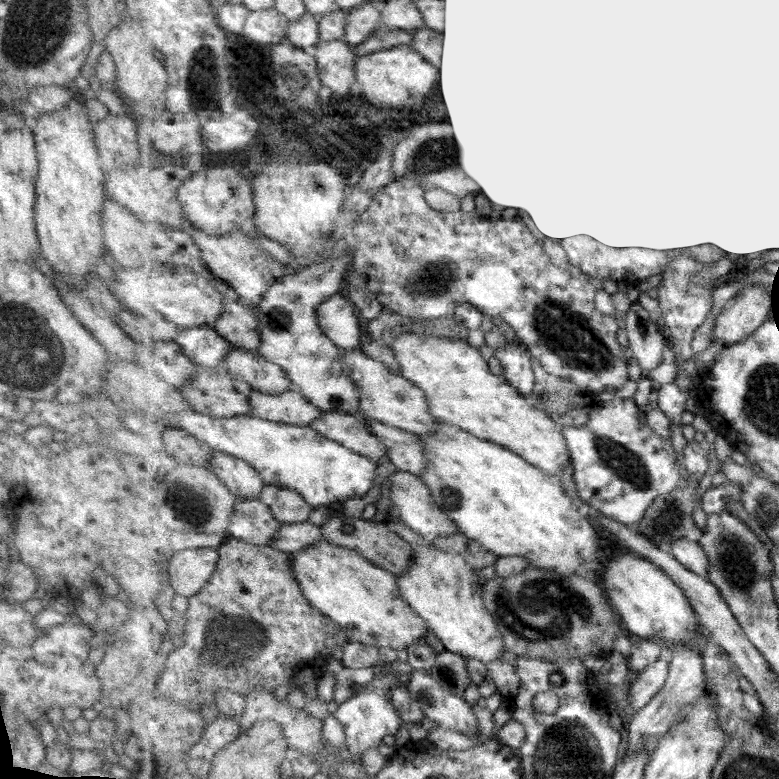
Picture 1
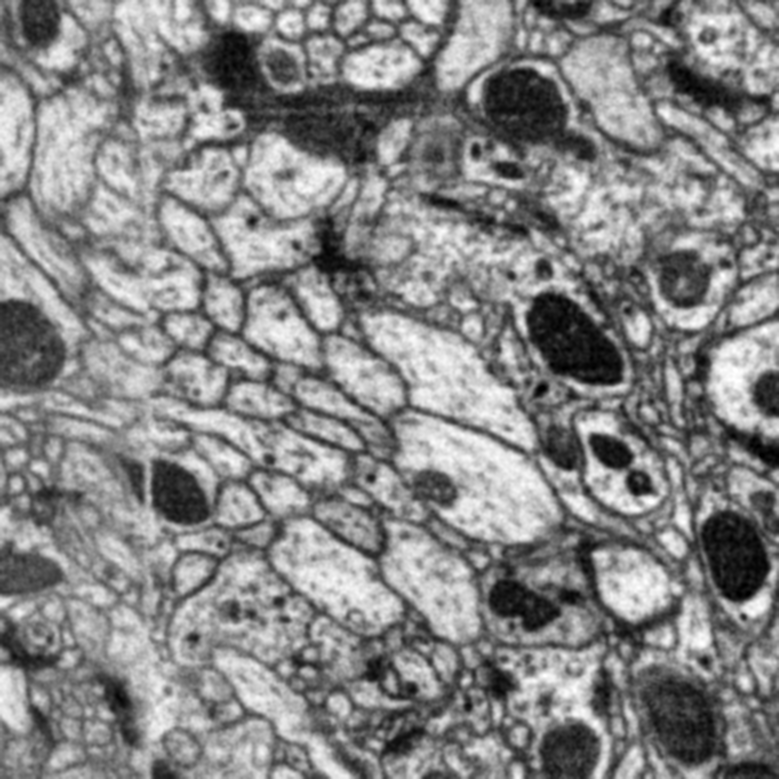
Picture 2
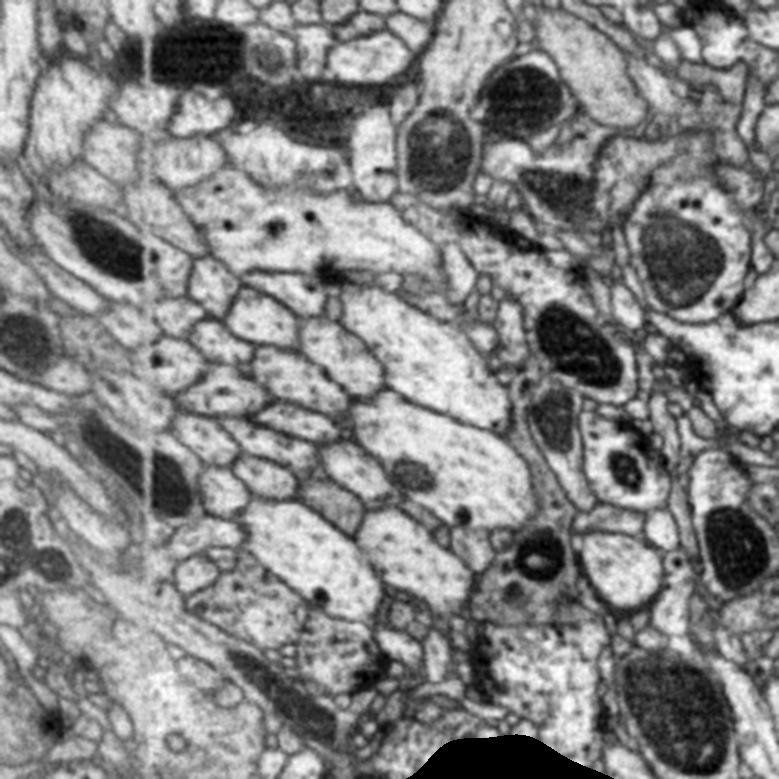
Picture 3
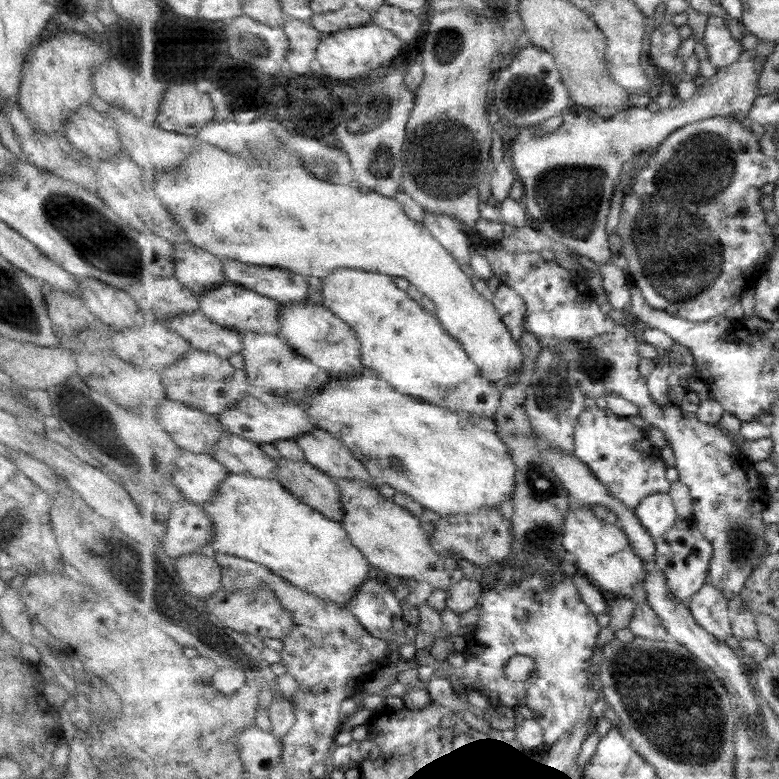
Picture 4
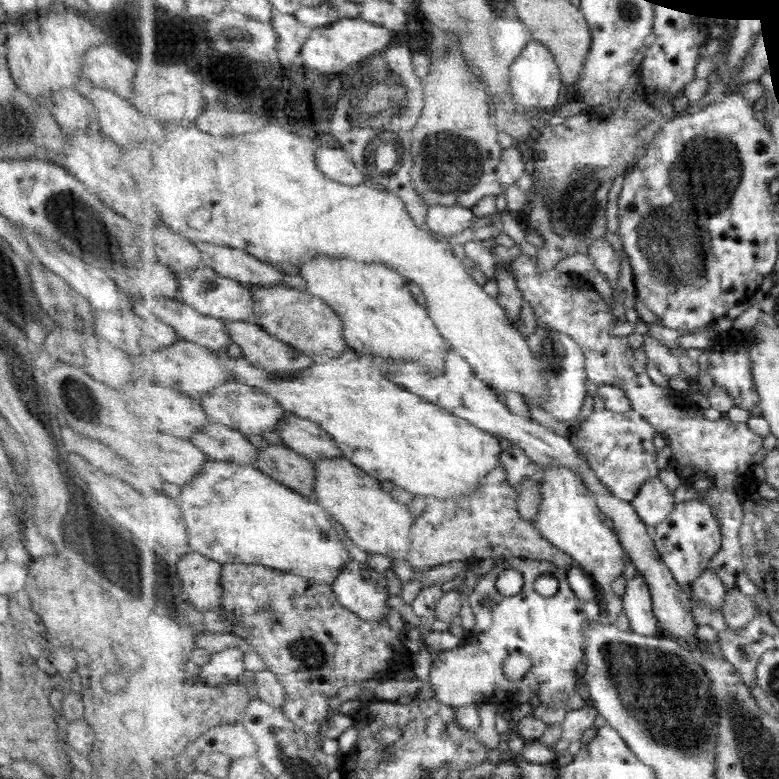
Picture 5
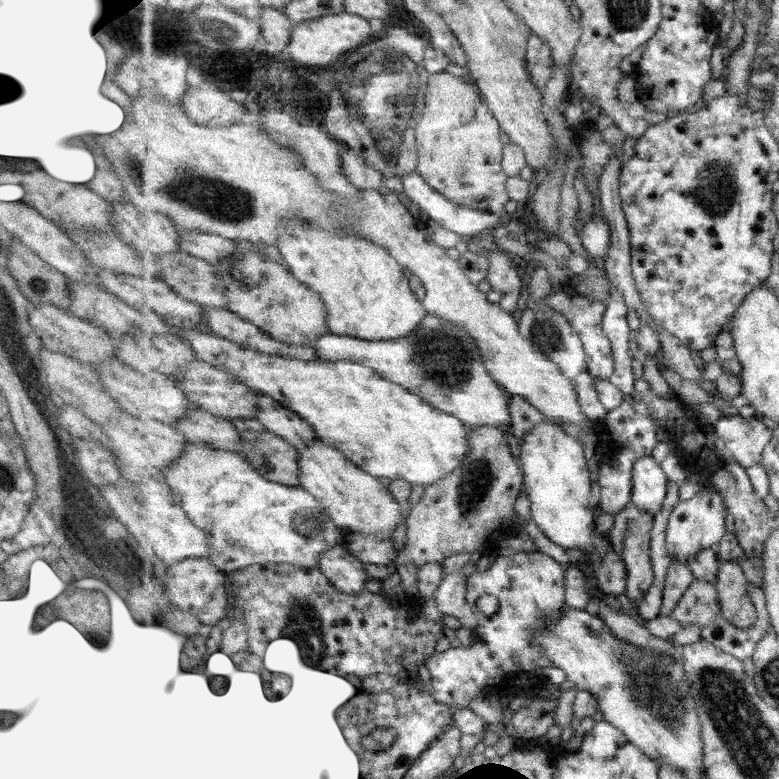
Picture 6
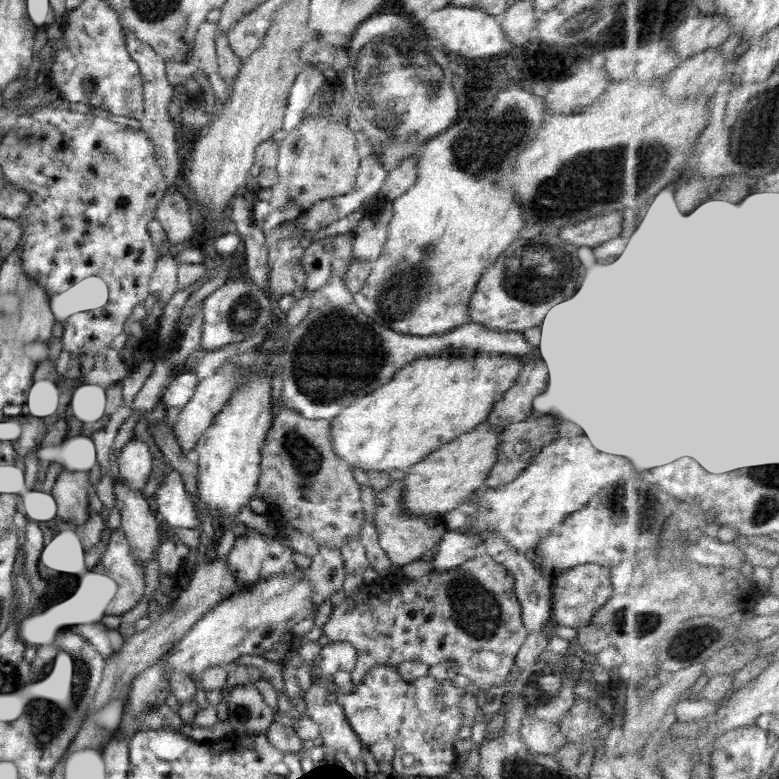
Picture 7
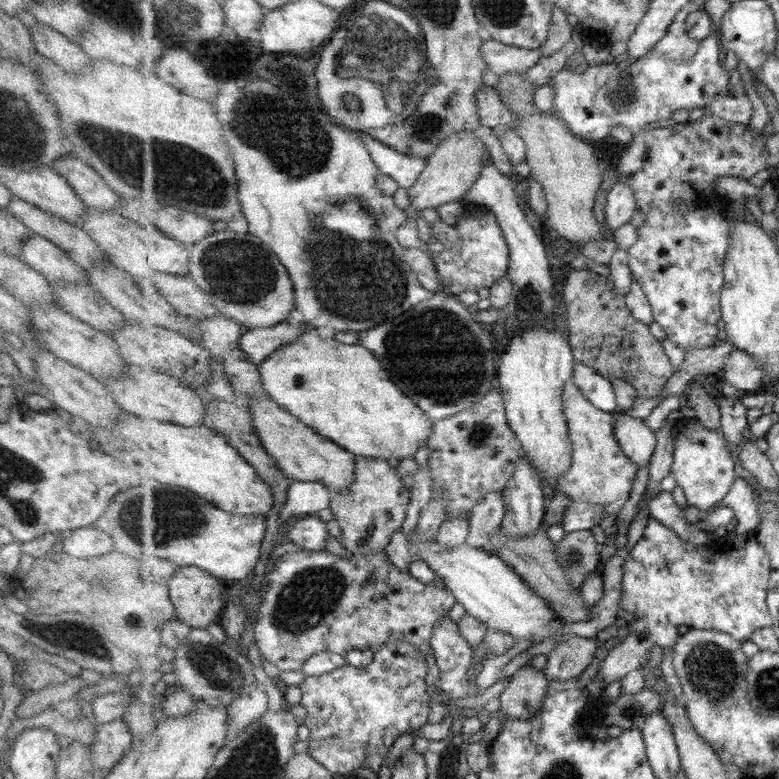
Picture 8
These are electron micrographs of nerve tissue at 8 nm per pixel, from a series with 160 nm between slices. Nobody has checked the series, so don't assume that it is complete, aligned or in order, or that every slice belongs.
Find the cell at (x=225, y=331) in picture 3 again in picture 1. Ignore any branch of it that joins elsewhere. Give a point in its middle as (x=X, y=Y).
(x=266, y=378)

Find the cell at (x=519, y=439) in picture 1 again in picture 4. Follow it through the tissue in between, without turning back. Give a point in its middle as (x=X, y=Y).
(x=403, y=342)

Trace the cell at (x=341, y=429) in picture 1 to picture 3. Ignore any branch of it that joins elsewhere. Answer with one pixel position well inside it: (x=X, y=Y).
(x=282, y=416)

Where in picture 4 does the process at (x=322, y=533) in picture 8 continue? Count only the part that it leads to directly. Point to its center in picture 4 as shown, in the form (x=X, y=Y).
(x=376, y=606)

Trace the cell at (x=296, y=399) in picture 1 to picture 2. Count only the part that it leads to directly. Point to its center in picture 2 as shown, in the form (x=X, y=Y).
(x=259, y=401)

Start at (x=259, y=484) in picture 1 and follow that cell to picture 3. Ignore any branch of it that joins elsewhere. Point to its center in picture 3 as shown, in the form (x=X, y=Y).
(x=205, y=435)

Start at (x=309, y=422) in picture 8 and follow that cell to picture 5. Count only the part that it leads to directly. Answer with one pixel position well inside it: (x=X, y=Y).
(x=393, y=435)

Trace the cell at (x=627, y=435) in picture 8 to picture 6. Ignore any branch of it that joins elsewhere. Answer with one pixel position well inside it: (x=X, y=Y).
(x=651, y=485)

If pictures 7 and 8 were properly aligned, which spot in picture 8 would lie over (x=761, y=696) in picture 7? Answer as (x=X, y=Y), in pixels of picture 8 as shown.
(x=17, y=696)

